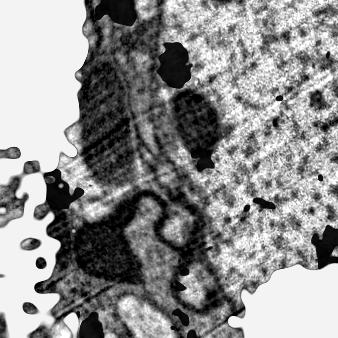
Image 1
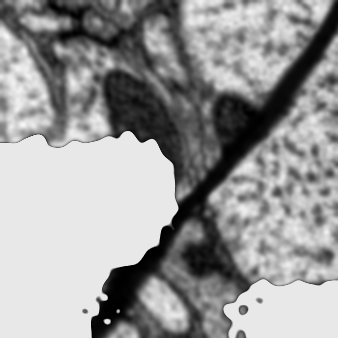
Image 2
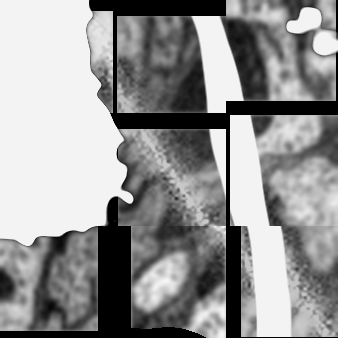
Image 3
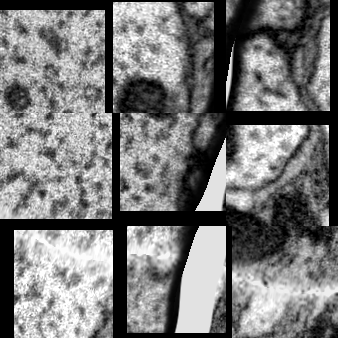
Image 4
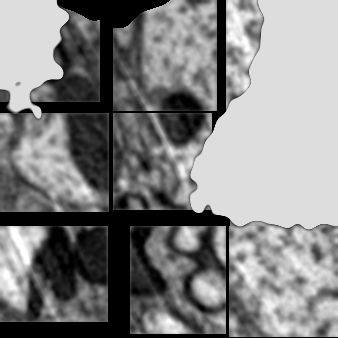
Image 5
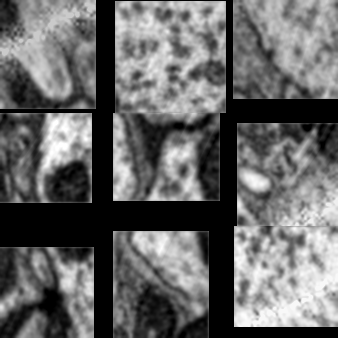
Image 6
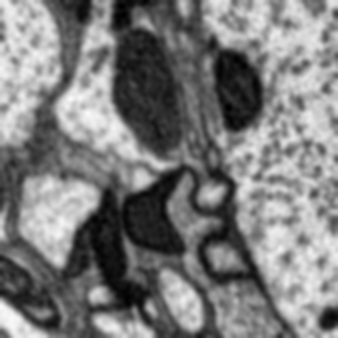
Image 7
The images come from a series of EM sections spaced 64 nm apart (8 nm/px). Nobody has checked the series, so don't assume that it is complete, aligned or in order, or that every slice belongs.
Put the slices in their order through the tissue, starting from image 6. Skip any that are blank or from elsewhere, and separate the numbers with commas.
6, 4, 1, 5, 7, 2, 3

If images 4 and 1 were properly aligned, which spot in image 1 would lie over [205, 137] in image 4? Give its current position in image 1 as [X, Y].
[163, 169]

